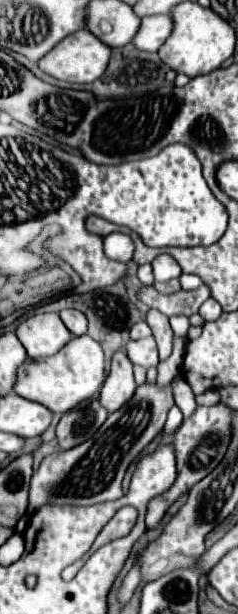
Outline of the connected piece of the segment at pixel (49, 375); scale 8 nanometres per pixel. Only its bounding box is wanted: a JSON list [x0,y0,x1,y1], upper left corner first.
[16,335,106,413]

